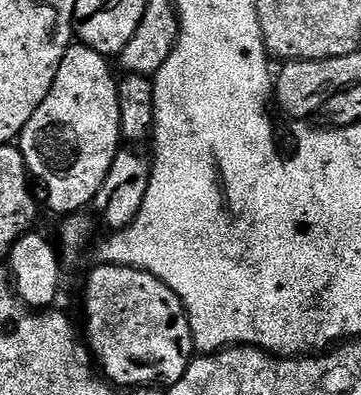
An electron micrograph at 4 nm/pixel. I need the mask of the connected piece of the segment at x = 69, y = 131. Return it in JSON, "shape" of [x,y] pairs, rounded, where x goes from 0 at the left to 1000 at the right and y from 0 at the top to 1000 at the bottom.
{"shape":[[[199,111],[169,152],[169,172],[158,172],[158,192],[147,203],[147,223],[136,223],[136,243],[114,253],[114,273],[91,284],[80,314],[69,314],[47,352],[53,382],[69,395],[75,438],[105,468],[108,461],[119,468],[119,481],[130,489],[130,522],[161,547],[216,542],[260,514],[335,375],[330,210],[321,190],[307,190],[307,167],[296,157],[305,154],[258,122]]]}

